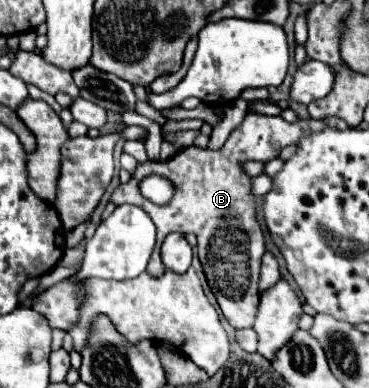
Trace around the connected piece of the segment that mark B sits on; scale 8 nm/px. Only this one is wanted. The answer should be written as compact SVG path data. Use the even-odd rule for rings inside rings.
M248 112L246 120L242 122L242 126L238 126L230 138L226 140L226 144L220 150L210 150L210 148L200 148L200 146L186 146L182 150L176 152L174 158L166 160L166 162L154 162L154 160L146 160L142 164L136 166L136 172L132 174L132 178L126 184L120 184L114 192L110 202L114 204L134 204L140 206L156 224L158 230L158 238L156 238L156 246L152 252L152 258L148 262L146 272L150 276L160 276L164 274L165 267L160 260L160 244L162 240L168 236L168 232L194 232L198 238L198 254L200 254L200 262L206 274L206 280L220 304L222 314L226 316L226 320L230 322L232 328L252 328L254 318L256 318L256 310L258 310L258 280L260 280L260 262L262 256L266 252L266 242L264 242L264 234L260 228L260 222L256 220L256 196L250 194L252 190L252 176L248 176L244 172L244 162L246 160L274 160L278 156L278 152L282 148L286 148L288 144L296 144L300 138L310 136L314 132L320 132L324 128L338 128L344 130L348 128L348 124L344 120L336 116L331 116L322 120L299 119L296 123L286 122L282 116L264 116L258 112ZM148 174L162 174L166 178L170 178L176 184L176 194L172 198L170 204L166 206L156 206L150 200L142 198L140 190L138 190L138 182L148 176Z

